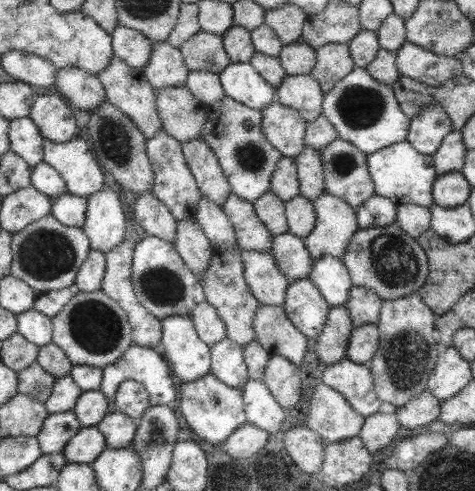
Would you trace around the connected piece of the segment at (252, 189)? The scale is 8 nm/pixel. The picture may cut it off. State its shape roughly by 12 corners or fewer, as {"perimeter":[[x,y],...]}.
{"perimeter":[[226,95],[201,138],[232,193],[270,191],[284,156],[265,137],[262,110]]}

